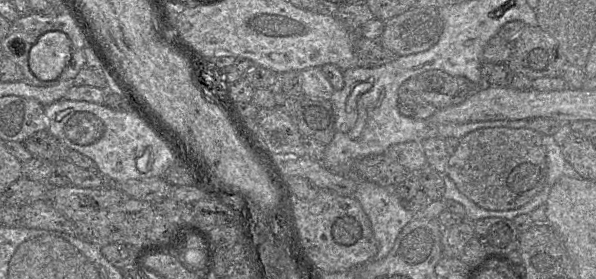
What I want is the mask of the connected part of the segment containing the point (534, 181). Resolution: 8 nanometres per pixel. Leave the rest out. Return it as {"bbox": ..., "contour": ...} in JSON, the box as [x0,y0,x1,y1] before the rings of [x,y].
{"bbox":[446,128,547,210],"contour":[[[483,128],[468,133],[450,155],[446,175],[457,189],[487,210],[511,210],[531,201],[544,187],[547,175],[542,134],[528,128]]]}

